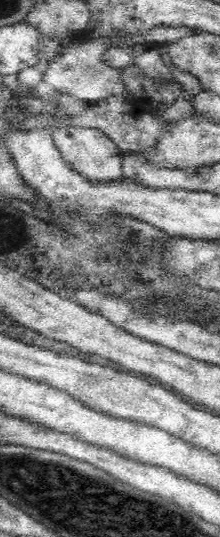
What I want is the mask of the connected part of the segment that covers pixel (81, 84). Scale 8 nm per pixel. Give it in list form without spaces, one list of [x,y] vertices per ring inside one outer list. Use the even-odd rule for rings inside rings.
[[[102,39],[82,43],[80,47],[76,47],[76,43],[73,43],[66,54],[56,58],[50,66],[44,69],[43,80],[52,84],[58,92],[82,101],[104,101],[110,97],[134,99],[135,96],[127,91],[124,84],[122,70],[109,68],[103,64],[102,56],[108,49],[106,46],[108,43]]]

